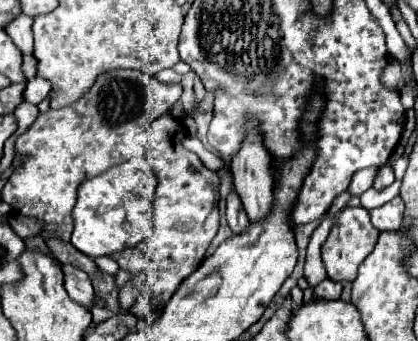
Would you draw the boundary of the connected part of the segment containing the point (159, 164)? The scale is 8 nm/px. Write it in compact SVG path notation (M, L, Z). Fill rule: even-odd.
M168 113L150 125L146 157L158 177L154 199L154 233L140 245L112 255L120 269L134 273L132 283L136 287L136 303L130 311L140 319L144 319L144 309L148 303L168 303L174 289L198 269L210 241L218 231L218 175L216 171L204 167L196 153L182 147L182 137L184 127Z

